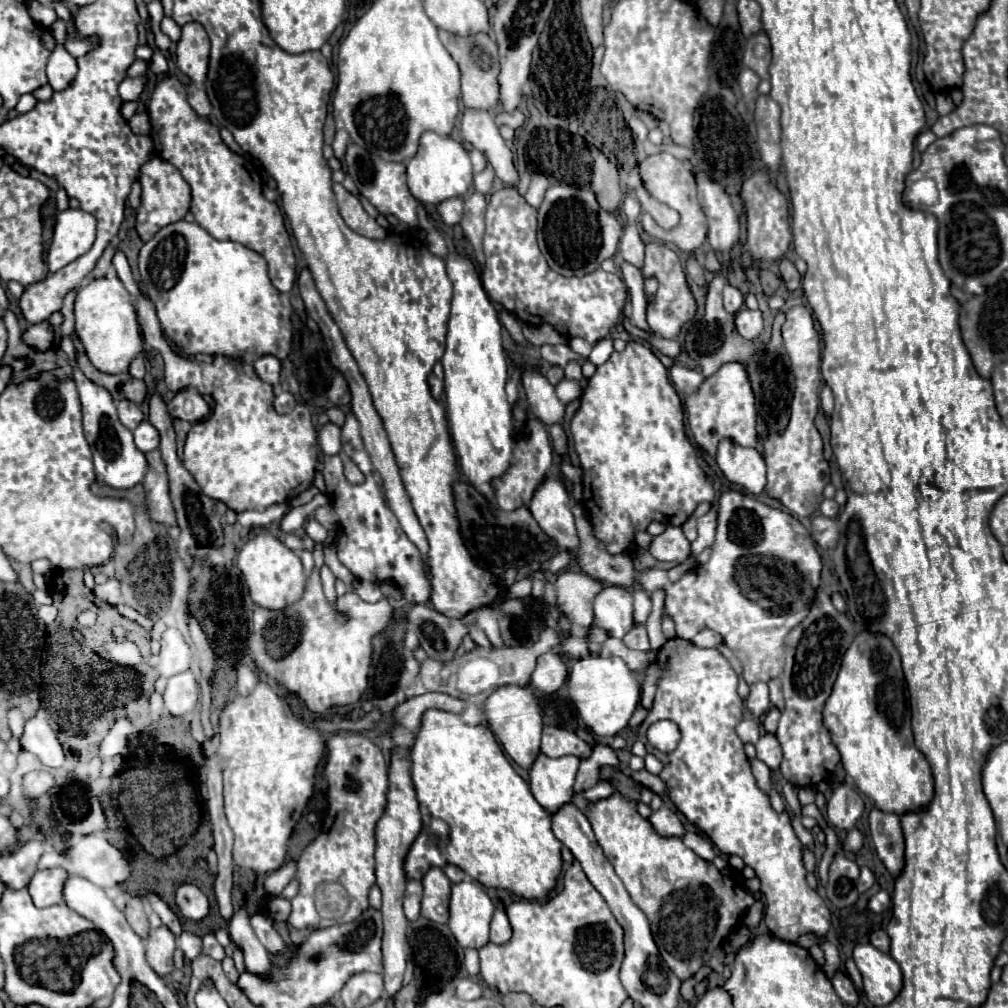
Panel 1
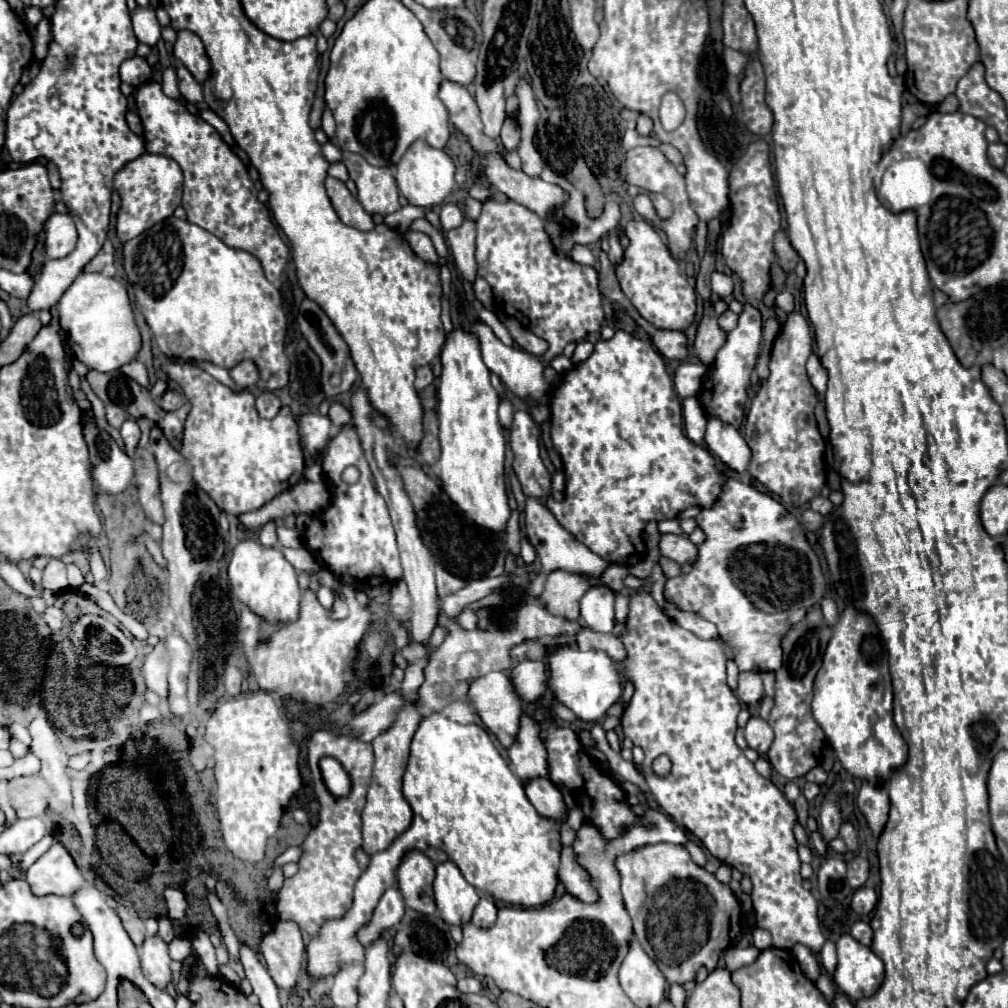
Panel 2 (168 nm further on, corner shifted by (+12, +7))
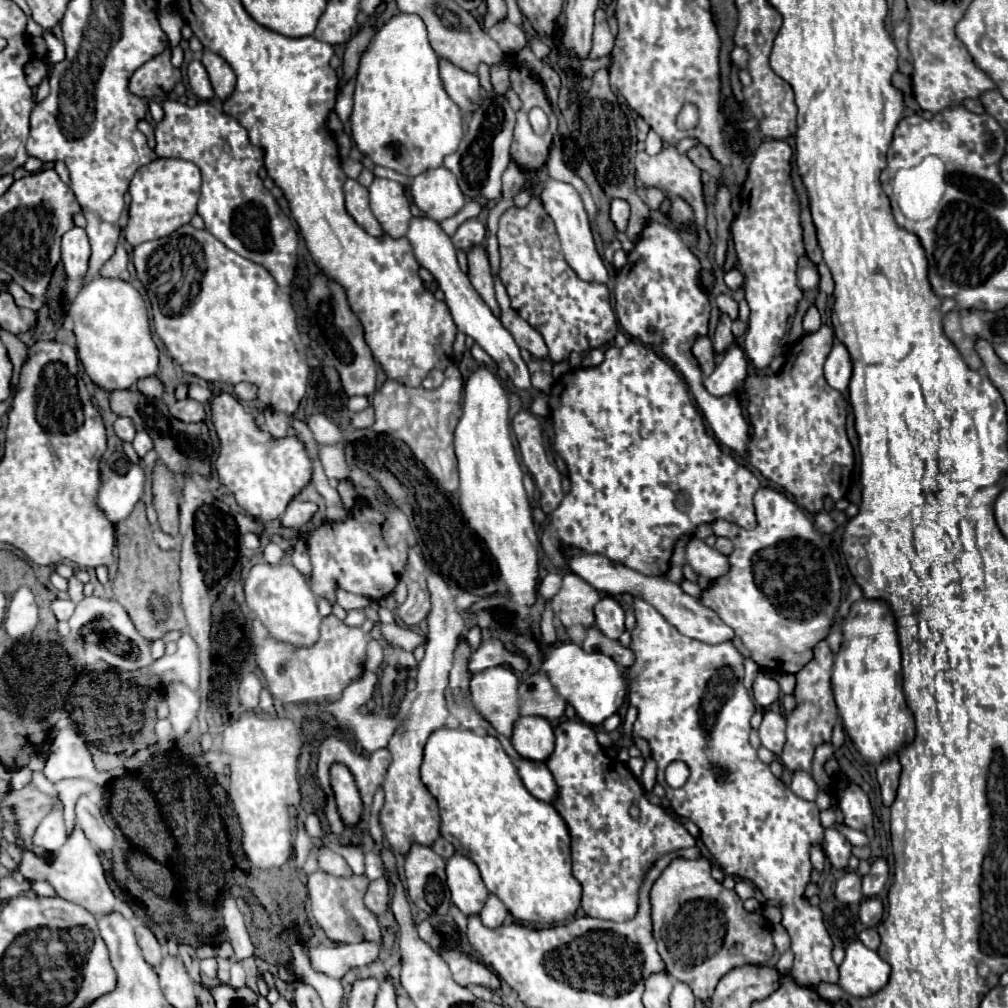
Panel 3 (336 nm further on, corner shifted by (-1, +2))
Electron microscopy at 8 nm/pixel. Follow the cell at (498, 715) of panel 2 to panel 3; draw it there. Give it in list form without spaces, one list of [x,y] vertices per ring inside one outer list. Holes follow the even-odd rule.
[[[496,666],[472,676],[470,694],[476,710],[504,736],[512,736],[520,718],[518,676],[506,668]]]

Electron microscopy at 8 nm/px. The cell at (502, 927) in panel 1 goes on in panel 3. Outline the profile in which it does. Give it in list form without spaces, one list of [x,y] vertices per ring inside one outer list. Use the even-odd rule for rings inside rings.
[[[490,894],[488,902],[484,904],[484,908],[480,910],[478,916],[486,928],[498,928],[498,926],[502,926],[504,918],[508,916],[508,910],[494,894]]]

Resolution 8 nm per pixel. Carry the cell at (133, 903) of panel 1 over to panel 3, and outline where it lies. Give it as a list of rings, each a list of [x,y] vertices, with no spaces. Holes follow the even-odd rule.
[[[136,926],[136,938],[138,938],[138,944],[140,944],[142,952],[144,952],[146,962],[152,964],[152,966],[158,966],[162,962],[162,958],[164,958],[164,952],[162,952],[154,932],[150,928],[146,928],[146,926]]]

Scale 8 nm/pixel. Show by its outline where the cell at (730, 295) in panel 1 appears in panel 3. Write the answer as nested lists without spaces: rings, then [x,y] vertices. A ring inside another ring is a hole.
[[[730,270],[730,272],[726,272],[726,276],[724,276],[724,282],[726,282],[726,286],[730,288],[730,290],[740,290],[742,288],[742,282],[744,282],[744,276],[742,276],[742,272],[740,270]]]

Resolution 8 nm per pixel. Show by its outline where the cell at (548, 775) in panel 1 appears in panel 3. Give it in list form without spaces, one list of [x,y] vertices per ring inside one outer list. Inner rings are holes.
[[[522,716],[510,740],[524,760],[546,762],[554,750],[554,730],[550,722],[540,716]]]

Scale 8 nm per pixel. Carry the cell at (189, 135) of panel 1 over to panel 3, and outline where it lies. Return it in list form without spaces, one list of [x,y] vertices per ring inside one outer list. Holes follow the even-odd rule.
[[[166,98],[162,110],[164,118],[156,124],[154,152],[158,158],[182,158],[200,168],[202,194],[198,200],[198,214],[206,230],[236,254],[262,264],[276,278],[280,288],[290,286],[298,258],[298,254],[294,256],[294,236],[298,252],[298,234],[258,176],[264,164],[262,150],[248,142],[248,134],[236,118],[218,112],[210,102],[186,106]]]

